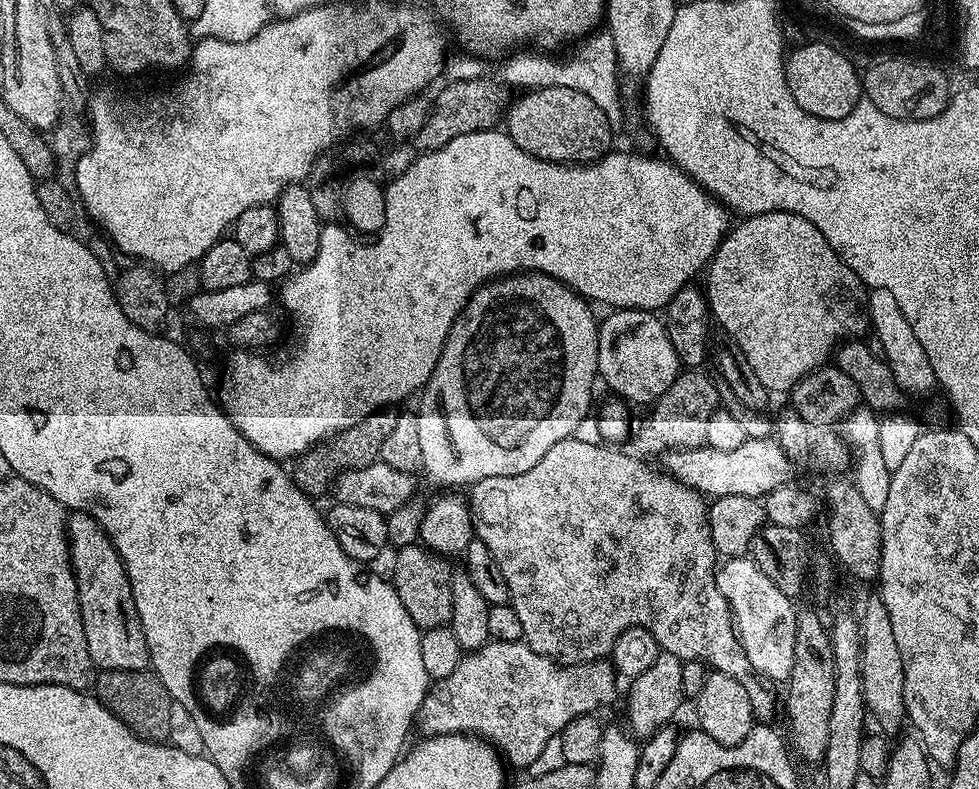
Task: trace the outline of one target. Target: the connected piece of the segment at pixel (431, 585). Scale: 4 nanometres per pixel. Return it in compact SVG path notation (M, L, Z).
M419 543L408 544L395 553L396 561L392 564L390 582L396 587L398 598L402 598L402 606L406 606L406 614L414 618L416 627L443 628L451 622L451 582L454 570L445 557L421 546Z

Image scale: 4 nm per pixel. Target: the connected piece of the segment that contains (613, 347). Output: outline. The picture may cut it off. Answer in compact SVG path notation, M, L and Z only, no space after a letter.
M617 308L607 313L609 316L599 321L598 334L598 376L613 388L613 393L619 397L627 398L633 405L651 405L660 398L660 366L670 366L670 346L668 326L663 319L660 320L655 311L641 310L639 308Z

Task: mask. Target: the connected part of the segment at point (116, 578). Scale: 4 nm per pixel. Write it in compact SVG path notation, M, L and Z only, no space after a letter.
M72 512L68 518L68 549L72 555L72 573L76 575L86 646L93 665L105 672L147 669L146 634L142 634L128 575L112 539L88 512Z

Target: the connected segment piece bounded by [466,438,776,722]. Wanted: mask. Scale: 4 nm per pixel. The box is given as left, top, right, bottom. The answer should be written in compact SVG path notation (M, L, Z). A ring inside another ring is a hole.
M569 438L550 446L538 462L526 474L499 476L498 478L482 478L471 485L469 496L466 496L468 509L472 512L472 527L475 539L486 542L490 554L494 554L494 562L502 566L502 578L508 587L510 603L514 614L522 622L523 643L530 646L538 654L556 661L557 664L590 664L593 660L608 658L612 655L614 642L628 628L645 628L654 634L661 652L674 654L674 658L685 662L703 662L709 669L730 674L742 686L746 686L746 694L752 699L752 709L757 721L771 721L776 712L776 696L767 688L769 685L758 675L746 658L744 647L740 645L740 637L736 634L736 625L732 622L732 611L728 609L728 600L716 581L718 571L718 553L708 525L708 504L690 486L678 482L659 467L651 468L644 460L636 456L627 456L619 447L599 442L591 444Z

